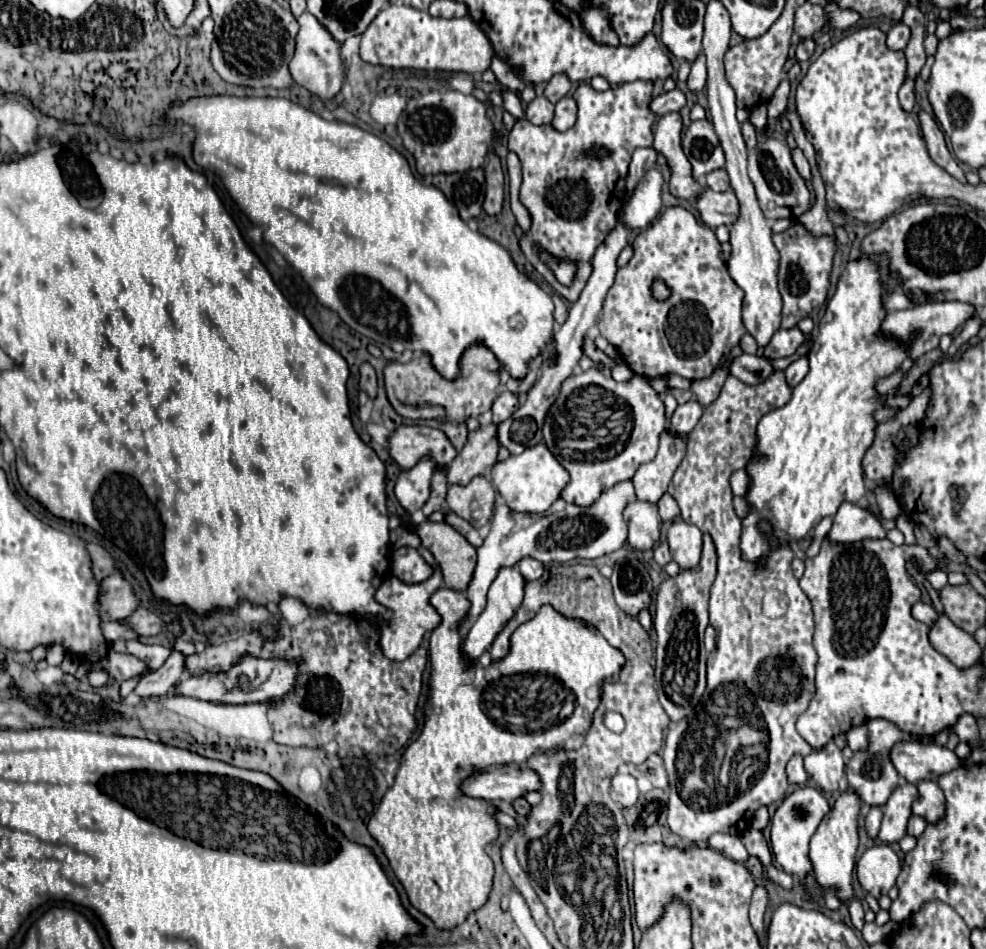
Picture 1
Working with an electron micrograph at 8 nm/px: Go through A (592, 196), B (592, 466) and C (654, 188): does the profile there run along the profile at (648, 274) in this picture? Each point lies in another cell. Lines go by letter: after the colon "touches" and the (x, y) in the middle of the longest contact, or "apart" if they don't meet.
A: apart
B: touches (641, 376)
C: touches (655, 219)

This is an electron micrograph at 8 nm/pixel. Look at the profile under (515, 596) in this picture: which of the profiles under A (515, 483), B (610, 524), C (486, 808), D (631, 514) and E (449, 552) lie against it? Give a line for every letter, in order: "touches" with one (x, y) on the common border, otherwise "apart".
A: apart
B: touches (487, 592)
C: touches (464, 652)
D: apart
E: apart

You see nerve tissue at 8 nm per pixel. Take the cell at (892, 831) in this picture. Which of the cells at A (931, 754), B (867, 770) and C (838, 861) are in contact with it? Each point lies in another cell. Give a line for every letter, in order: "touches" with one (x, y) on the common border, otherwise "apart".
A: touches (910, 782)
B: touches (891, 794)
C: apart

